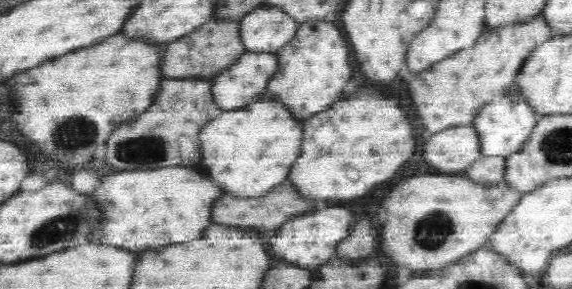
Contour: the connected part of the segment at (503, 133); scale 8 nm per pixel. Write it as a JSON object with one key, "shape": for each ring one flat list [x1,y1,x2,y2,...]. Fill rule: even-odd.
{"shape":[[514,89,499,100,483,105,477,113,477,118,473,120,473,128,479,139,480,154,487,157,507,157,521,150,535,128,537,119,538,115,529,108,523,97]]}

